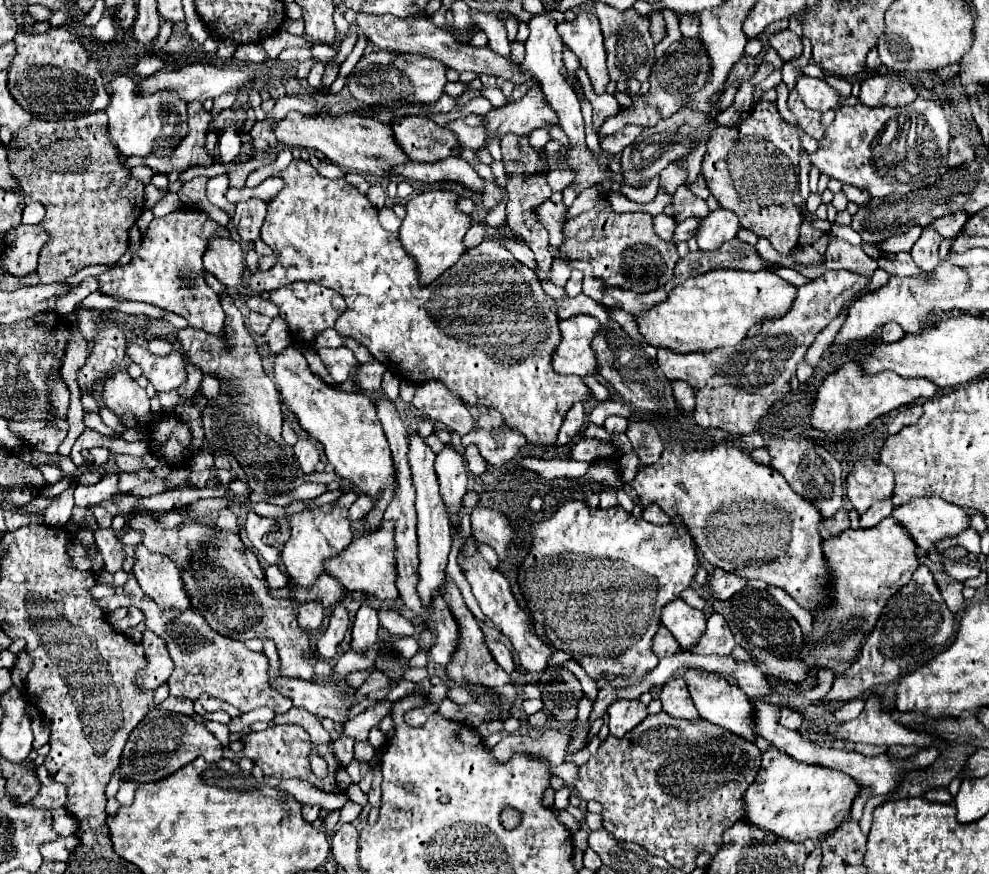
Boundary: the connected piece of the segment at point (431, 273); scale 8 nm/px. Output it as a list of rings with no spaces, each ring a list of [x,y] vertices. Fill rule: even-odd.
[[[432,190],[424,192],[408,202],[408,214],[402,220],[402,226],[398,230],[398,238],[406,254],[410,254],[416,260],[418,266],[418,282],[422,286],[428,286],[434,282],[442,272],[446,272],[450,266],[458,262],[458,258],[466,252],[462,238],[466,230],[470,228],[470,216],[456,210],[456,194],[450,194],[446,190]]]

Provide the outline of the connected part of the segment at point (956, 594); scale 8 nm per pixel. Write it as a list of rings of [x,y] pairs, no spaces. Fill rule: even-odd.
[[[918,556],[918,560],[920,560],[920,566],[926,566],[926,568],[932,572],[932,576],[934,576],[938,588],[940,588],[940,594],[942,594],[944,602],[948,604],[950,612],[954,612],[954,614],[960,612],[960,608],[962,608],[962,604],[964,604],[964,596],[962,596],[964,584],[952,582],[952,580],[944,574],[940,562],[932,562],[932,560],[926,558],[926,556]]]

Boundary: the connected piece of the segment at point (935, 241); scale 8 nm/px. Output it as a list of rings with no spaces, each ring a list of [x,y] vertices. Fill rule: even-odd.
[[[924,228],[922,230],[922,236],[912,246],[912,252],[910,252],[914,264],[920,270],[924,270],[924,272],[936,270],[936,266],[940,264],[940,258],[938,258],[938,246],[940,246],[940,242],[942,242],[942,236],[940,234],[936,234],[930,228]]]

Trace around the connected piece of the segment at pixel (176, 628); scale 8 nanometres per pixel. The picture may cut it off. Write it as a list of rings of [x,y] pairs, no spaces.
[[[128,576],[120,595],[98,599],[95,605],[106,614],[120,607],[134,606],[142,610],[146,628],[156,636],[162,636],[162,640],[166,640],[166,648],[174,662],[174,670],[168,678],[170,696],[184,696],[194,702],[202,694],[206,694],[210,698],[220,698],[242,712],[250,712],[258,707],[266,707],[274,712],[288,712],[292,707],[289,698],[283,697],[271,687],[268,677],[268,658],[264,654],[248,650],[238,640],[220,636],[194,610],[170,612],[170,608],[158,608],[158,604],[140,590],[134,576]]]

